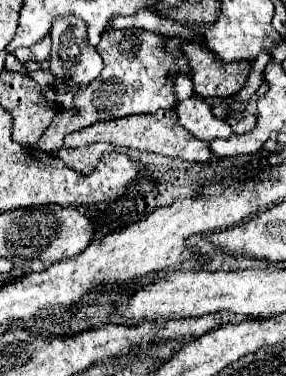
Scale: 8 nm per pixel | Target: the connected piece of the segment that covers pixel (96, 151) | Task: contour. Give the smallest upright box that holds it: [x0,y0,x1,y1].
[54,144,140,174]

